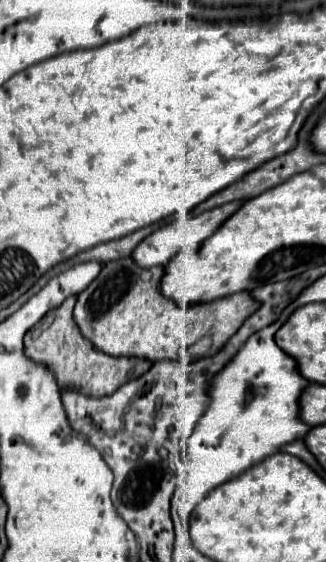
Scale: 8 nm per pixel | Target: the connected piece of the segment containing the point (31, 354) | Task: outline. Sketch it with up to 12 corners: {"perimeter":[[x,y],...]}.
{"perimeter":[[77,297],[25,335],[25,355],[61,391],[107,397],[149,371],[95,351],[73,323]]}

